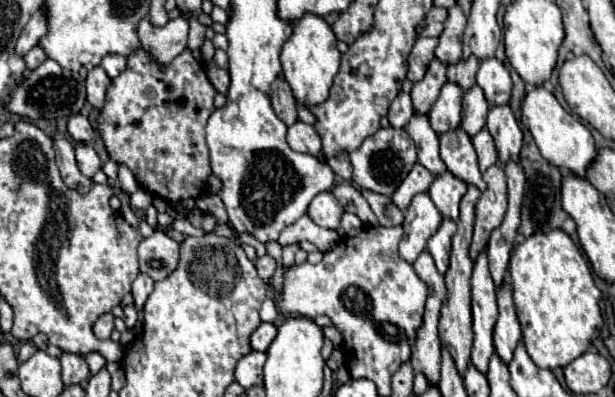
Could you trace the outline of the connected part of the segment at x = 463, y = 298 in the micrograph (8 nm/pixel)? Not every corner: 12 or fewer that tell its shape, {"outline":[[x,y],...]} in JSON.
{"outline":[[468,186],[444,274],[448,300],[440,344],[460,376],[468,370],[472,332],[472,242],[480,198]]}

